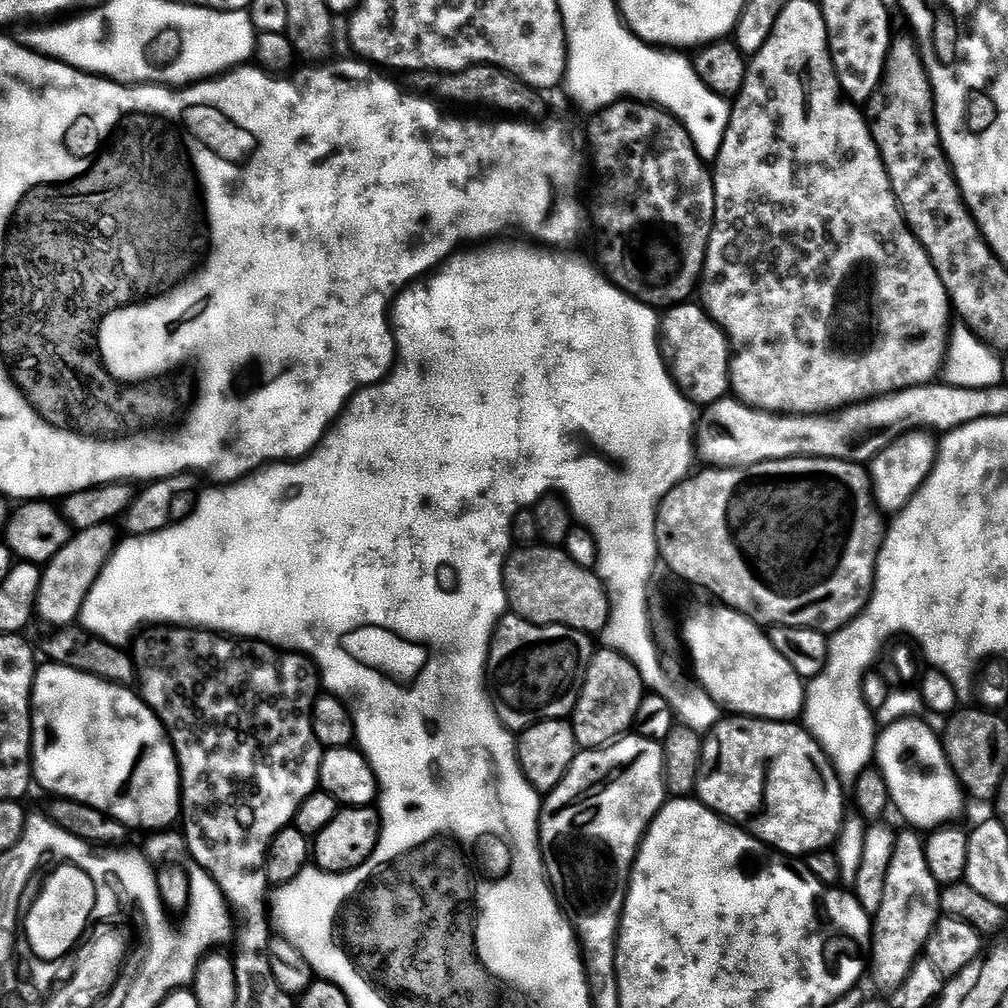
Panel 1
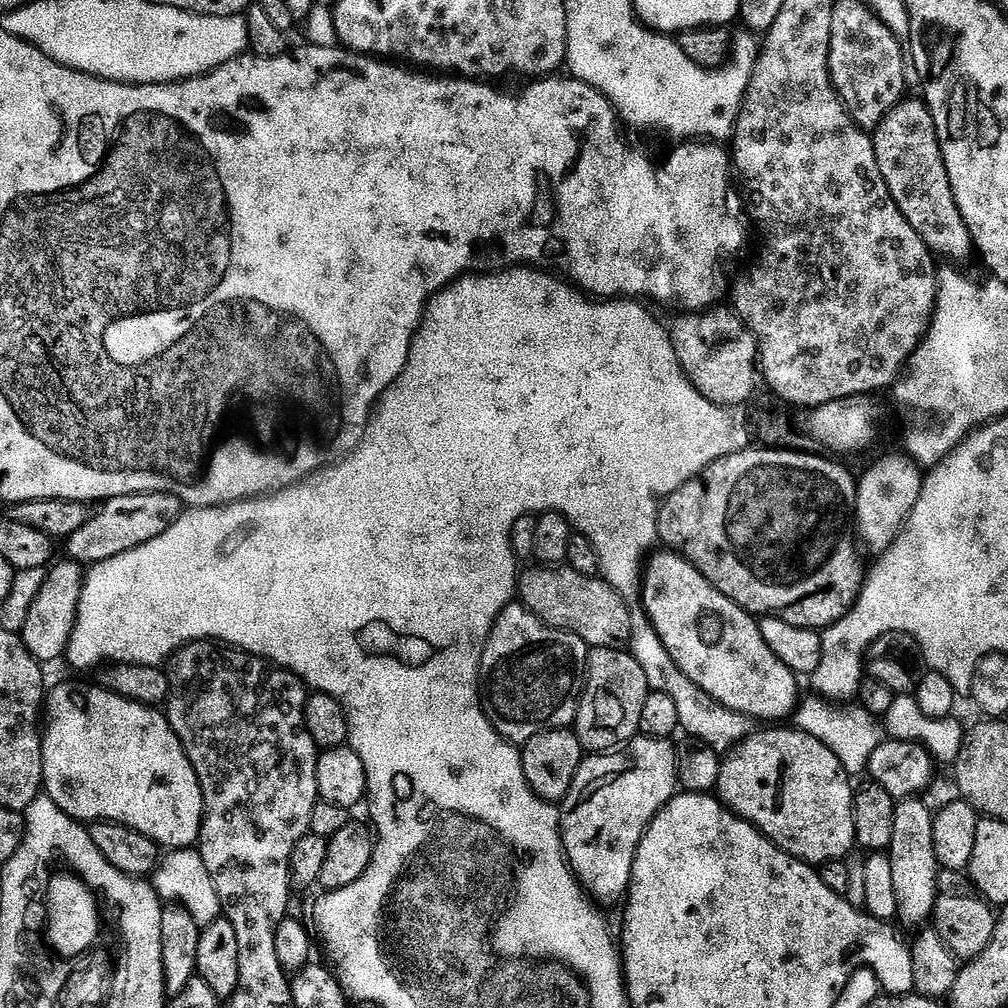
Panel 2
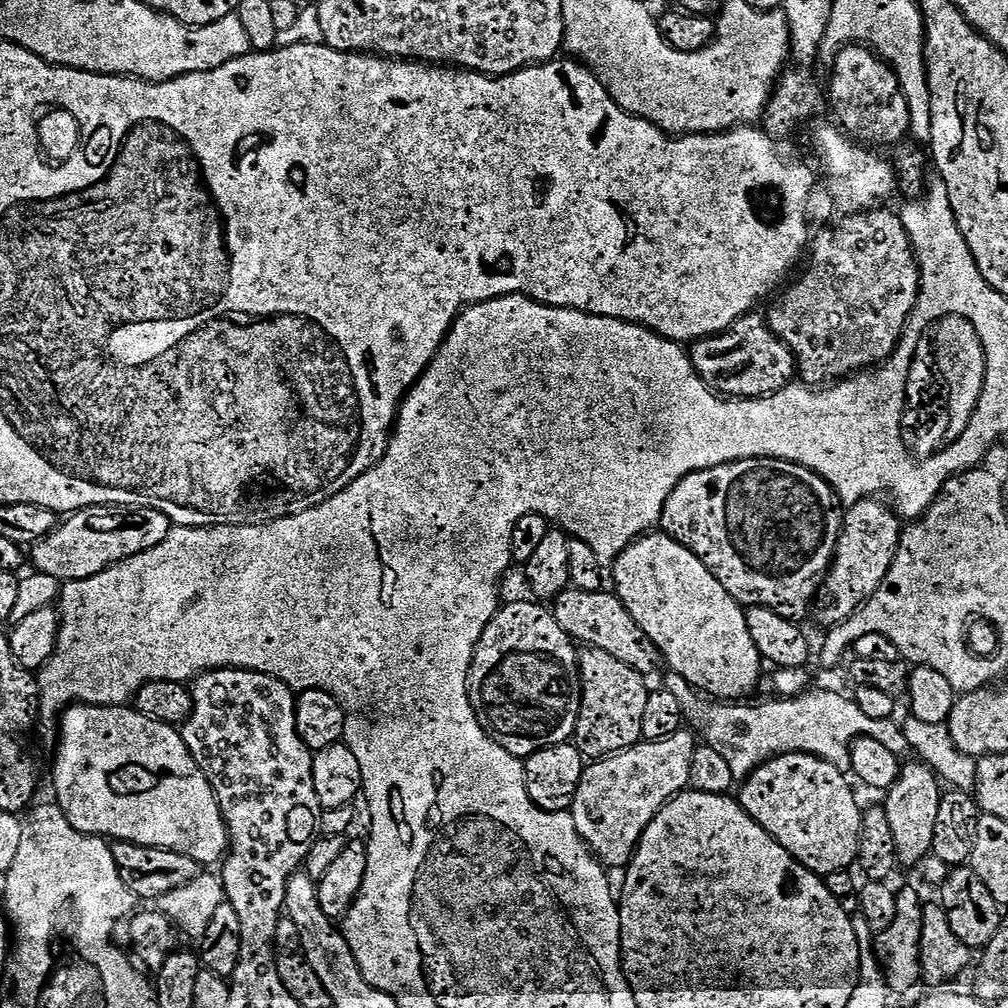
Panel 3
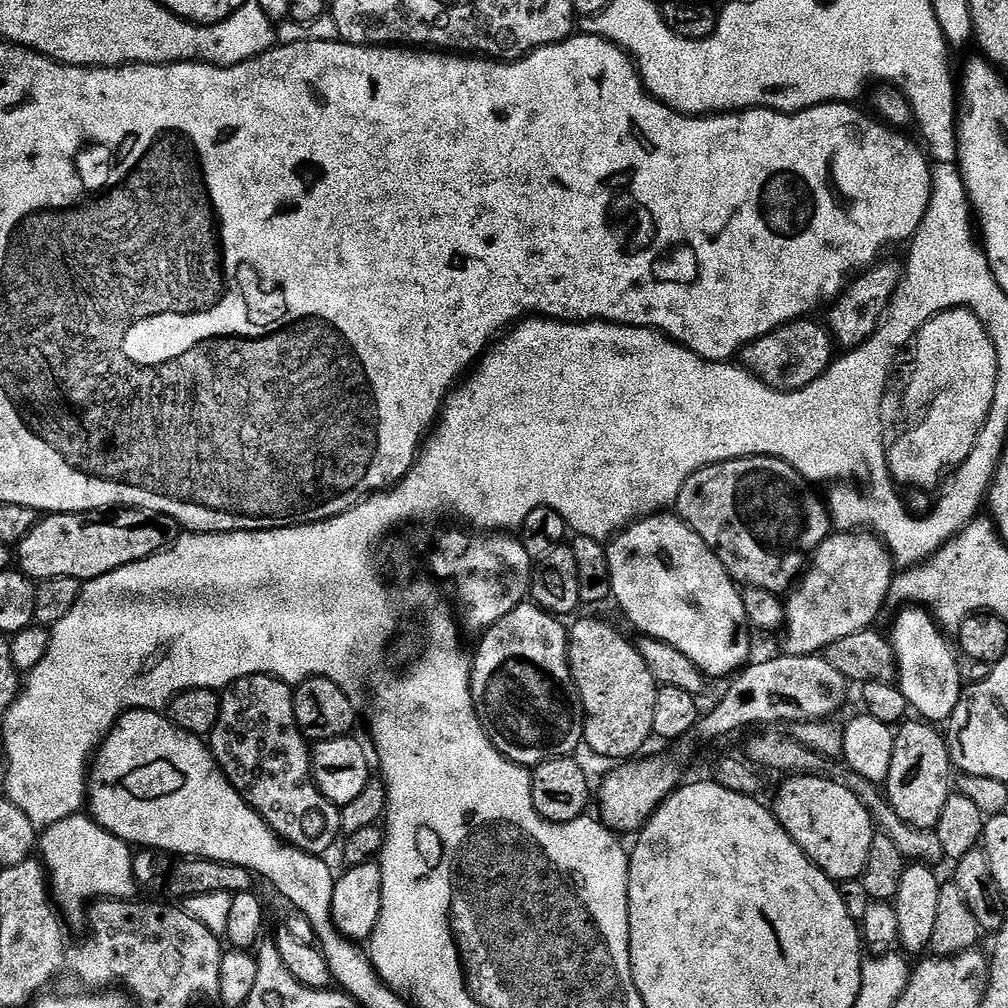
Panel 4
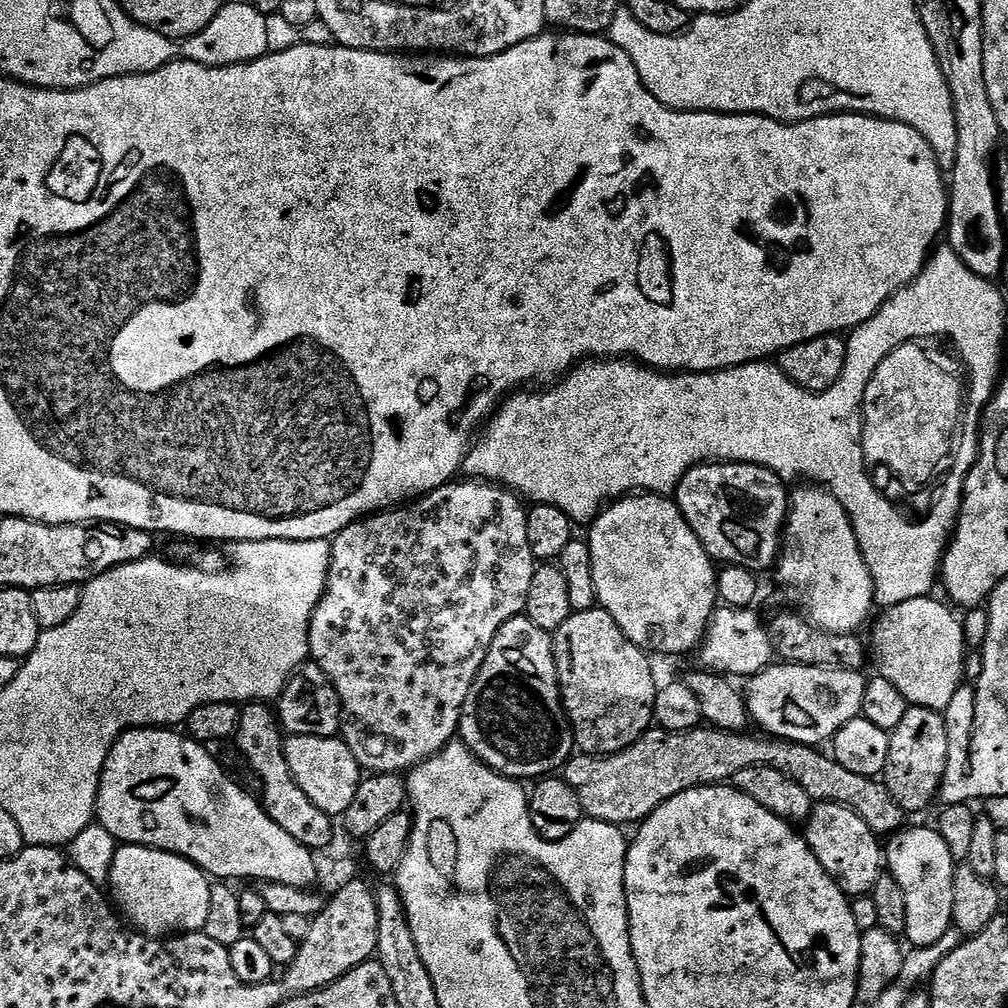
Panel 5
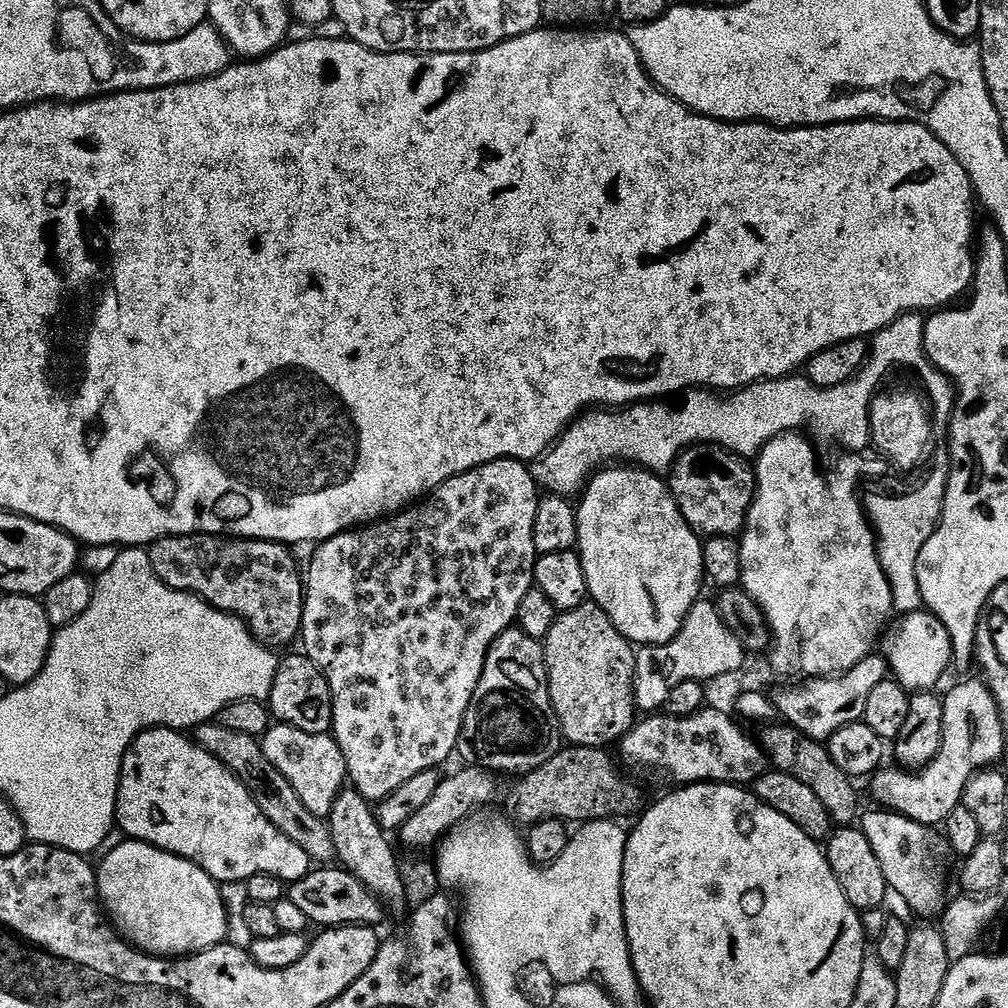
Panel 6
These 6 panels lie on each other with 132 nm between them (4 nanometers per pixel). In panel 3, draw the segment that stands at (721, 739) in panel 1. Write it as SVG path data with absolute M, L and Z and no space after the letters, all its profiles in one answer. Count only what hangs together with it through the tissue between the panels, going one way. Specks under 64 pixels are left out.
M791 752L785 756L774 756L772 759L767 760L760 768L755 768L748 776L748 779L739 785L740 793L738 793L738 799L741 806L746 810L746 814L750 814L750 818L754 822L758 822L758 826L762 830L766 830L766 834L770 838L774 838L774 842L778 846L782 846L785 852L791 854L792 859L797 860L801 868L807 868L809 873L816 878L827 878L835 872L849 871L857 863L860 855L860 817L862 815L862 804L856 801L856 796L852 793L853 781L851 779L848 781L848 779L849 777L845 773L838 770L838 766L834 766L822 758L811 756L805 752Z

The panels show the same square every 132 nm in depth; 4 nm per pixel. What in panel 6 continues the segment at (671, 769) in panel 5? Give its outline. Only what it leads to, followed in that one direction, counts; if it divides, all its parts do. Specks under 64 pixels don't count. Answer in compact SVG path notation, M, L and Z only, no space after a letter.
M575 746L565 747L550 762L538 766L538 770L523 773L520 780L512 788L508 796L508 812L517 825L531 826L543 820L562 820L573 822L587 822L589 820L607 820L609 818L624 818L628 816L640 804L640 792L623 776L625 773L618 767L617 761L608 757L609 753L602 748L578 748Z

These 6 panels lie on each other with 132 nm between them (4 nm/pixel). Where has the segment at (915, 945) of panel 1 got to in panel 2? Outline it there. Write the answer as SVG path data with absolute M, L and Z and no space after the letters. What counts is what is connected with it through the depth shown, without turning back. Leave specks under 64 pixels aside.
M904 798L896 805L894 818L894 838L890 855L894 870L894 898L898 898L896 915L899 923L908 928L919 929L933 919L938 903L938 891L942 869L934 854L934 830L932 829L933 809L916 800Z

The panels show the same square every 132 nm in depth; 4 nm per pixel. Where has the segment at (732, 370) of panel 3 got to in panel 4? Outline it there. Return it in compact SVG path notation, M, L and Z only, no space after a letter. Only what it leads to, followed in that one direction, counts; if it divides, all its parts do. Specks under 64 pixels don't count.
M801 318L795 321L792 327L785 326L765 336L759 336L753 344L746 345L739 353L739 363L757 380L769 386L783 385L780 383L790 379L791 376L794 382L792 384L797 389L810 386L827 371L834 360L832 354L834 341L831 335L810 321L811 319Z

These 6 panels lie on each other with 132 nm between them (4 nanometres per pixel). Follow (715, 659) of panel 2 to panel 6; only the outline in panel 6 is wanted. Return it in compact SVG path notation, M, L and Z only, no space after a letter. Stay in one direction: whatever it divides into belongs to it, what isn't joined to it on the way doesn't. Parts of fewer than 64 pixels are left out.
M608 466L600 471L597 471L589 479L582 495L579 497L579 500L581 499L580 504L578 500L578 507L576 508L576 521L578 522L578 538L576 543L578 545L580 561L582 562L582 570L586 570L586 586L588 587L591 603L599 606L610 618L610 622L614 622L617 630L625 638L632 641L633 645L655 646L665 644L679 634L686 622L686 618L690 614L690 610L696 605L696 601L701 599L702 592L700 592L700 587L705 587L706 584L704 563L702 562L704 545L701 537L688 525L682 510L677 506L675 498L672 497L671 488L657 473L650 472L648 469L639 466Z

